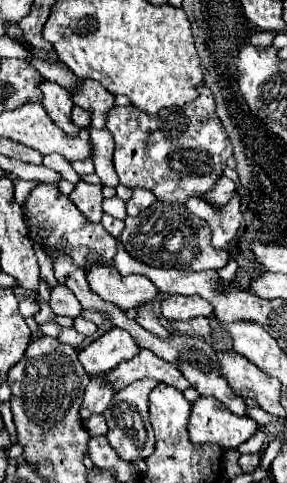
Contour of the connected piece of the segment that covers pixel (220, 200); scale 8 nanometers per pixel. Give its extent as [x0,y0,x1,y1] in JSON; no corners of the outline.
[206,176,238,206]

